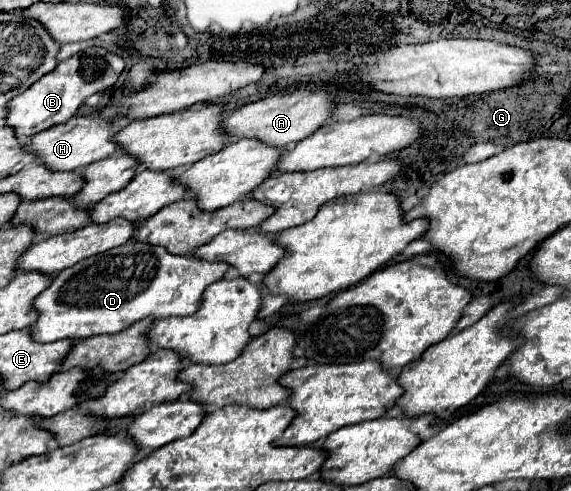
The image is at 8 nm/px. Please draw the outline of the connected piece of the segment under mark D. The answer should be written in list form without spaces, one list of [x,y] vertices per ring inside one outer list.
[[[127,242],[123,246],[97,254],[95,258],[85,258],[83,262],[55,274],[51,284],[33,302],[33,308],[39,314],[39,318],[29,326],[29,332],[31,336],[35,336],[35,342],[43,344],[65,338],[79,342],[99,334],[115,334],[141,318],[189,316],[197,312],[205,288],[215,280],[223,278],[225,270],[229,270],[229,266],[223,262],[203,262],[191,256],[173,256],[161,246]]]

